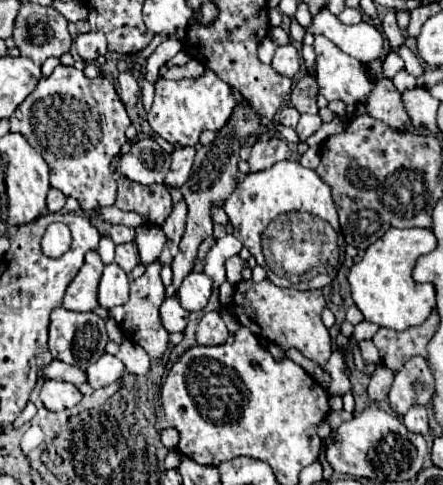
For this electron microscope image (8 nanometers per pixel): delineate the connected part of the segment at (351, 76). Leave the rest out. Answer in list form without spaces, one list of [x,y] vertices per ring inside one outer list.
[[[324,35],[314,37],[314,51],[316,51],[316,79],[320,85],[320,93],[328,99],[340,99],[344,103],[366,103],[370,91],[374,89],[374,79],[366,71],[364,63],[358,63],[354,57],[340,51],[330,39]]]

